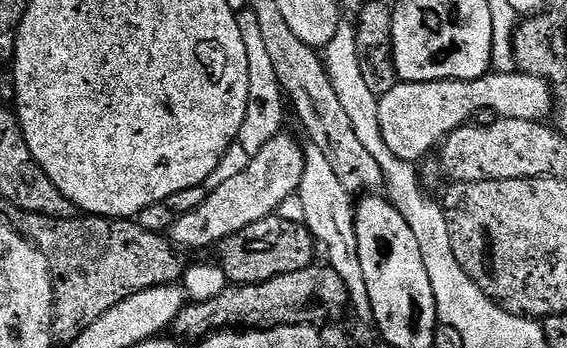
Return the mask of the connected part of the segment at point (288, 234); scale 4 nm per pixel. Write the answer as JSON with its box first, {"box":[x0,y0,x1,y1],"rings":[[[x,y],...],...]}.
{"box":[217,215,317,285],"rings":[[[278,215],[249,223],[245,231],[220,241],[217,246],[228,282],[232,285],[252,285],[273,279],[289,271],[301,271],[316,260],[317,242],[307,226],[297,221],[283,221]]]}

